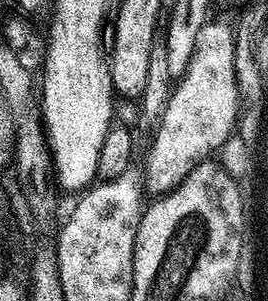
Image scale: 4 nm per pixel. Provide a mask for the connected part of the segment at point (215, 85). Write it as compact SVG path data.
M209 21L198 33L196 52L179 78L180 84L177 82L171 88L168 103L158 119L160 128L144 159L142 187L149 196L159 197L174 190L199 163L211 156L208 155L211 151L219 152L231 138L235 43L233 28L224 23Z

